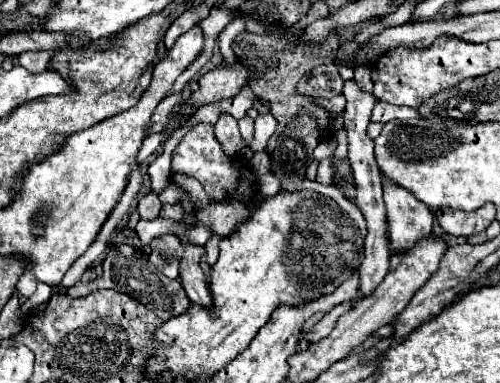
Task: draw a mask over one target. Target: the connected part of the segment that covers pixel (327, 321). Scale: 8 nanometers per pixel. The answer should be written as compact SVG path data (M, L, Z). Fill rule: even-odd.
M346 301L346 303L342 303L342 305L336 305L332 311L328 311L328 313L322 317L322 321L320 321L320 323L316 323L316 327L314 327L310 333L306 333L308 341L316 343L316 341L320 341L320 339L328 337L328 335L332 333L332 329L334 329L334 325L336 325L338 317L340 317L342 313L348 313L350 309L352 309L352 303L350 303L350 301Z

